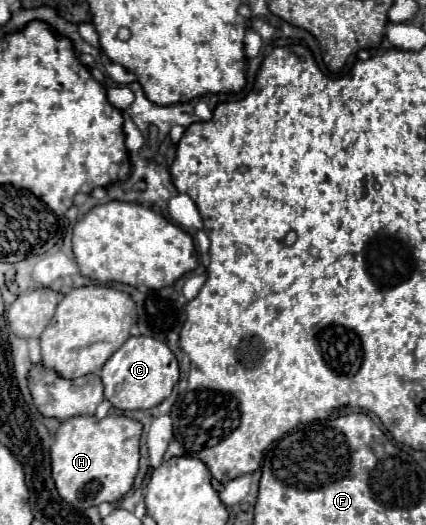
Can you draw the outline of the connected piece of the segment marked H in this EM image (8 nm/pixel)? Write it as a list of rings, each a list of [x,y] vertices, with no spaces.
[[[109,415],[105,419],[95,417],[71,417],[61,423],[55,433],[55,443],[51,447],[51,477],[55,481],[61,499],[75,509],[89,509],[99,503],[119,501],[131,487],[139,469],[139,439],[141,423],[123,415]]]

